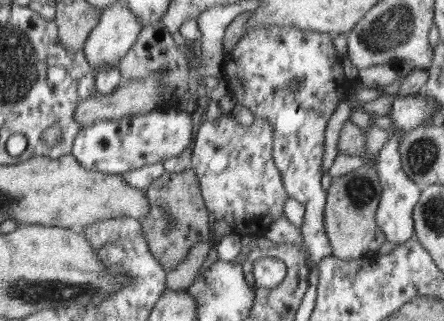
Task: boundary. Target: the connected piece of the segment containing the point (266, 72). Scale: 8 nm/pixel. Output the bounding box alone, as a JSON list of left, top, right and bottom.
[222,24,355,271]

